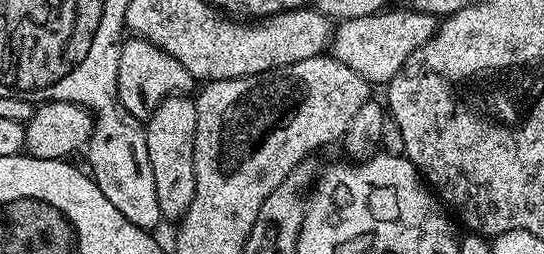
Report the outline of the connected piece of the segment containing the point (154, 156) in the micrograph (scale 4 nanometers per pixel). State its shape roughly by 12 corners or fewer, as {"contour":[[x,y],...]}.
{"contour":[[170,94],[145,121],[164,221],[195,197],[197,110]]}

